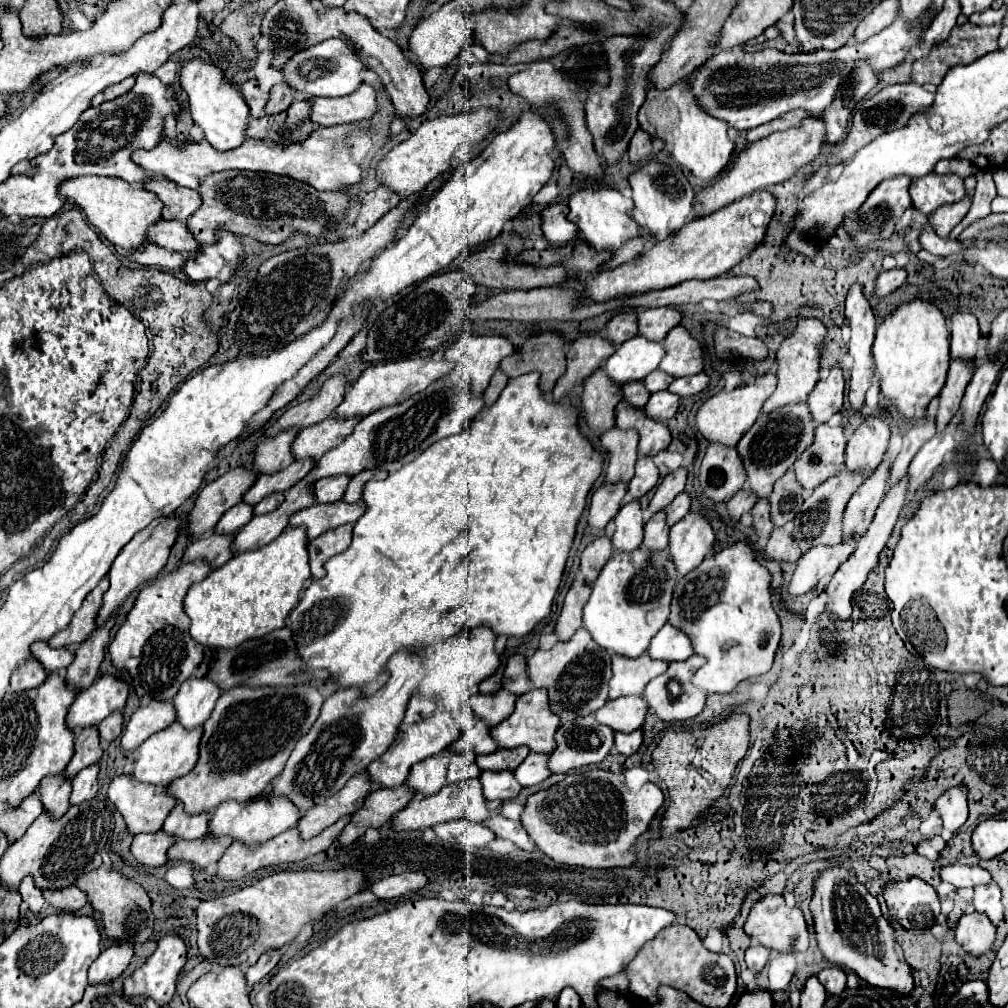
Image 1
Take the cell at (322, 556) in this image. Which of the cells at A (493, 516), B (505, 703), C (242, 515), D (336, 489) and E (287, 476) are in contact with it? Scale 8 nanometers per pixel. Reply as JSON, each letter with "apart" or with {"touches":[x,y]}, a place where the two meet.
{"A":{"touches":[336,554]},"B":"apart","C":"apart","D":"apart","E":"apart"}

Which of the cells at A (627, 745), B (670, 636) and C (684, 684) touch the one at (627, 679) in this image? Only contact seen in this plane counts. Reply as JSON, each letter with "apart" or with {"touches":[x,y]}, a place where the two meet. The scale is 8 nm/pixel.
{"A":"apart","B":{"touches":[657,658]},"C":{"touches":[655,678]}}

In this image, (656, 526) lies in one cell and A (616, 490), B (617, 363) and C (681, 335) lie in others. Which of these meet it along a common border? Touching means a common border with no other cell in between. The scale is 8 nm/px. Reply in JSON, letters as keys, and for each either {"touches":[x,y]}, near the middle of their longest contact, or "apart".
{"A":"apart","B":"apart","C":"apart"}

